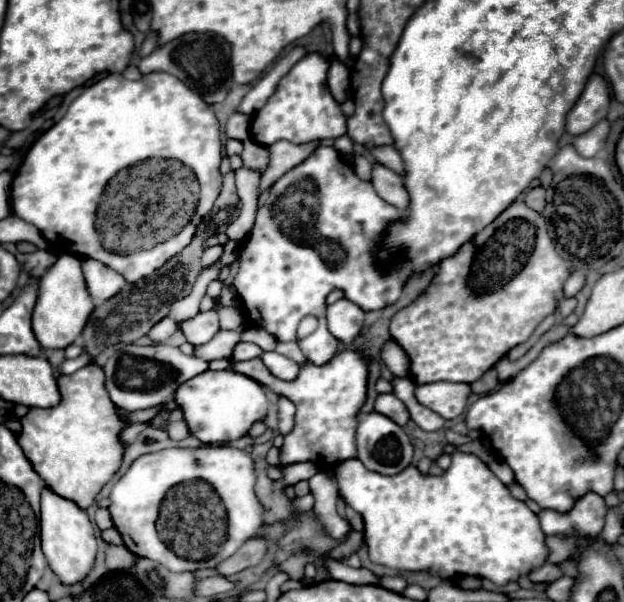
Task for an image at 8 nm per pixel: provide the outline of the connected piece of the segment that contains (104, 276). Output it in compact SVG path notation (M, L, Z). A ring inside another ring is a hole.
M93 258L83 260L83 274L85 274L89 294L97 302L109 300L125 286L125 278L119 272L115 272L113 268L109 268Z

